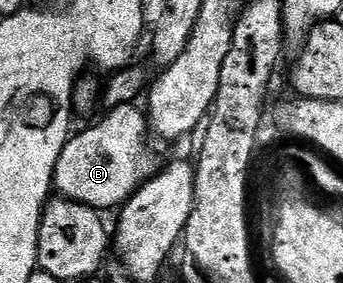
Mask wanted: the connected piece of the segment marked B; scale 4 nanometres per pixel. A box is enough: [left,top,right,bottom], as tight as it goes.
[53,104,155,210]

